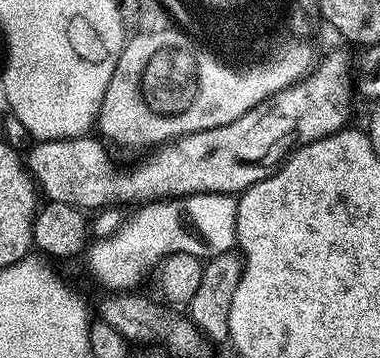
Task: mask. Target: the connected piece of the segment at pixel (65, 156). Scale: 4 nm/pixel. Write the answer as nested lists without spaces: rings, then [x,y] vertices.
[[[330,54],[307,78],[299,77],[292,85],[277,90],[265,102],[256,104],[256,108],[244,112],[240,120],[232,120],[232,124],[224,124],[220,128],[192,132],[185,134],[183,138],[161,143],[157,148],[151,149],[147,153],[151,154],[143,162],[136,163],[131,170],[121,170],[110,159],[110,154],[106,151],[107,143],[97,137],[94,139],[94,136],[57,138],[51,142],[35,141],[25,155],[24,162],[41,193],[49,201],[81,206],[87,212],[98,212],[103,208],[117,206],[133,207],[135,204],[161,202],[167,198],[183,198],[185,194],[238,196],[252,184],[274,173],[299,146],[327,138],[330,134],[343,129],[350,118],[350,90],[352,94],[352,62],[350,66],[349,56]]]

